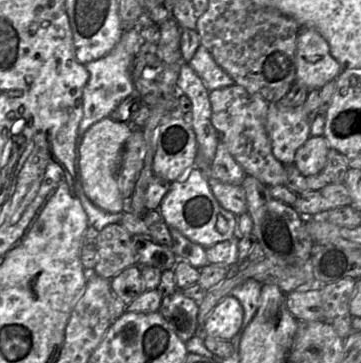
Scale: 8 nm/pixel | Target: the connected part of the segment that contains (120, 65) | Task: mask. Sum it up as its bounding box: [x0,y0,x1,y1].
[75,25,141,165]

